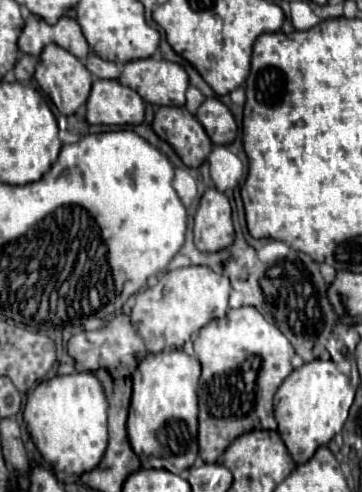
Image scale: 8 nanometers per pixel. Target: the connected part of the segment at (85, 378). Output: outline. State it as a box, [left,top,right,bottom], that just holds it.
[24,373,108,475]

